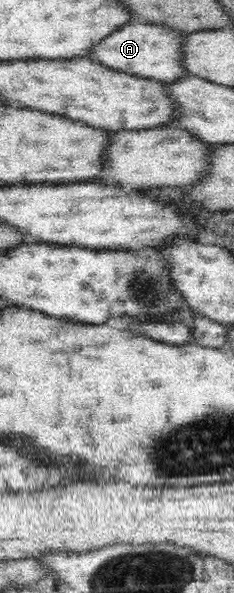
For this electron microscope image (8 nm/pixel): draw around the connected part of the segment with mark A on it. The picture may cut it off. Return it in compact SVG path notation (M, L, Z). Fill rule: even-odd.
M137 21L126 23L121 29L110 34L110 38L104 38L98 46L94 46L88 56L104 66L128 74L173 83L192 75L185 68L184 45L186 45L186 34L181 30L165 24L142 24Z

